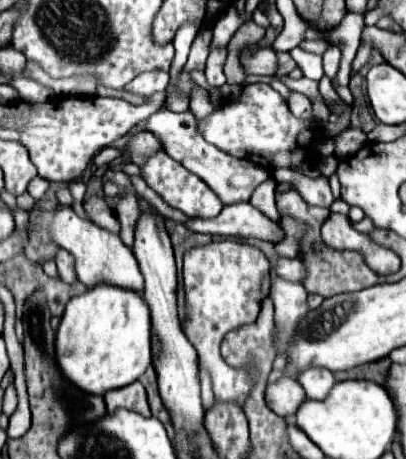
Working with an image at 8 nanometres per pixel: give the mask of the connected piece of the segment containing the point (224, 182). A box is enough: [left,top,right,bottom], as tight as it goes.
[146,109,270,205]

